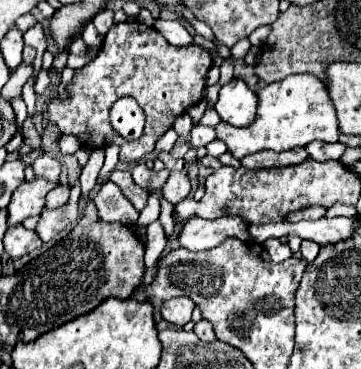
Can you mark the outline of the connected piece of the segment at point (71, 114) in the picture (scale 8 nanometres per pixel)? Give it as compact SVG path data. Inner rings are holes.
M141 22L113 24L111 30L105 34L97 56L89 62L91 72L87 72L87 66L83 66L81 70L75 70L75 76L73 76L71 84L67 86L67 92L71 98L67 102L61 102L55 96L47 106L47 116L53 124L57 124L57 128L63 134L73 134L81 142L81 148L93 150L93 148L105 148L109 144L117 144L121 148L121 152L119 152L121 162L137 162L155 148L157 138L163 136L173 126L177 116L181 116L185 110L189 110L189 106L195 106L197 102L205 100L205 88L207 88L205 80L207 80L207 72L209 72L211 64L213 64L211 54L199 44L173 46L155 28L145 26ZM123 96L133 96L147 116L143 136L133 142L123 140L109 124L109 108L115 100L119 100Z

